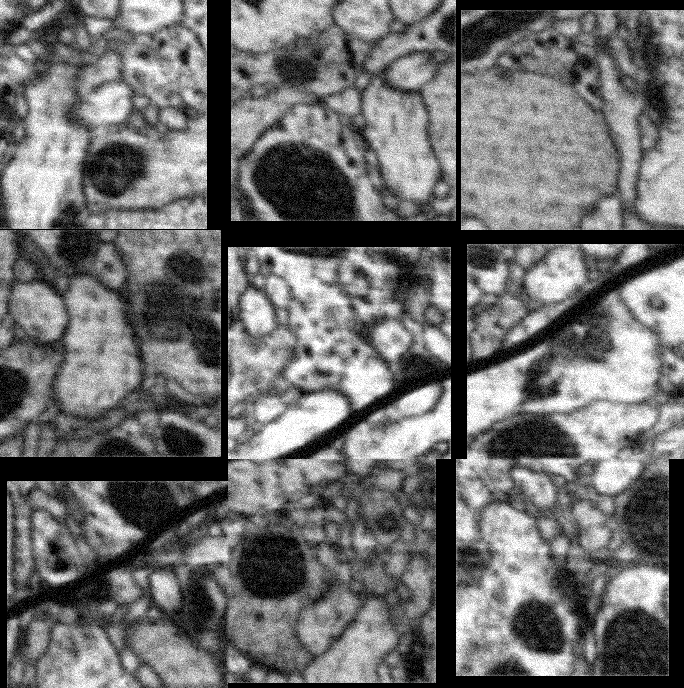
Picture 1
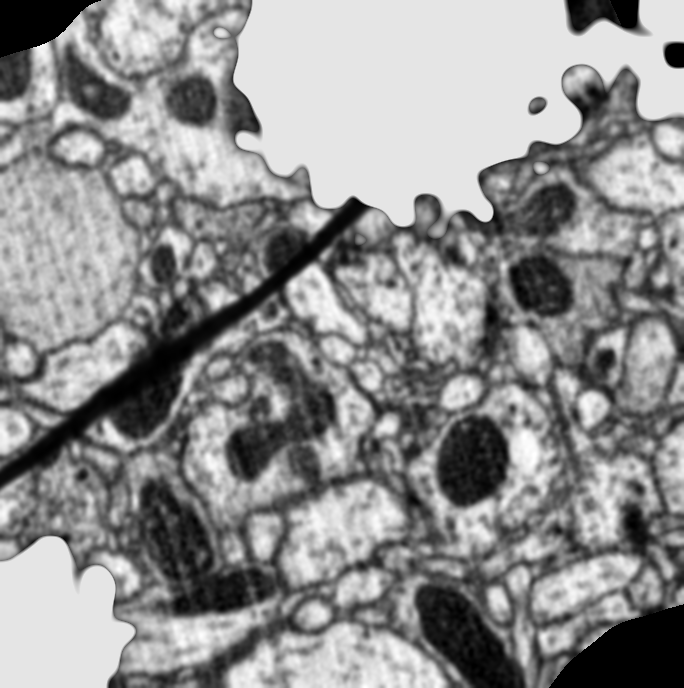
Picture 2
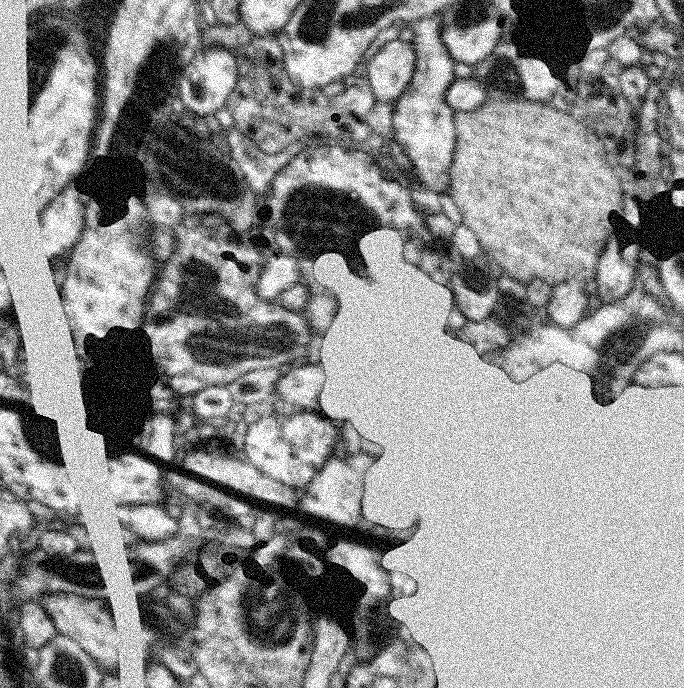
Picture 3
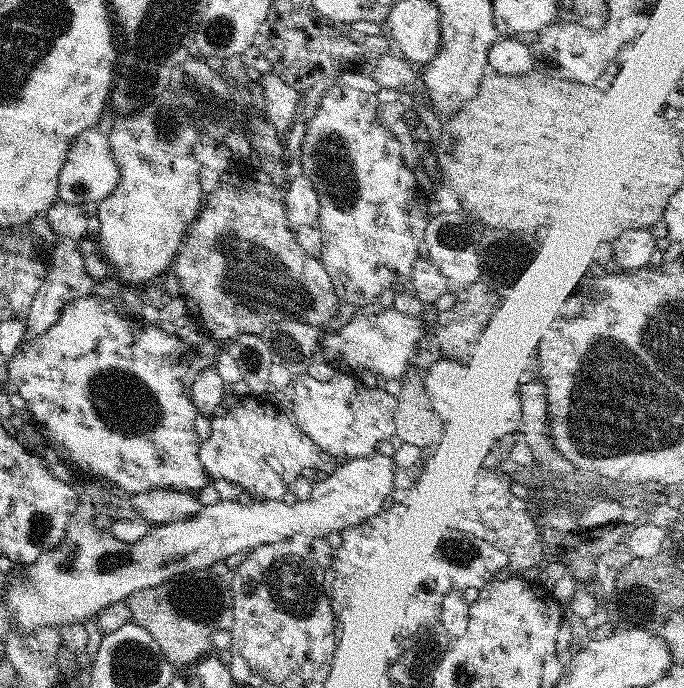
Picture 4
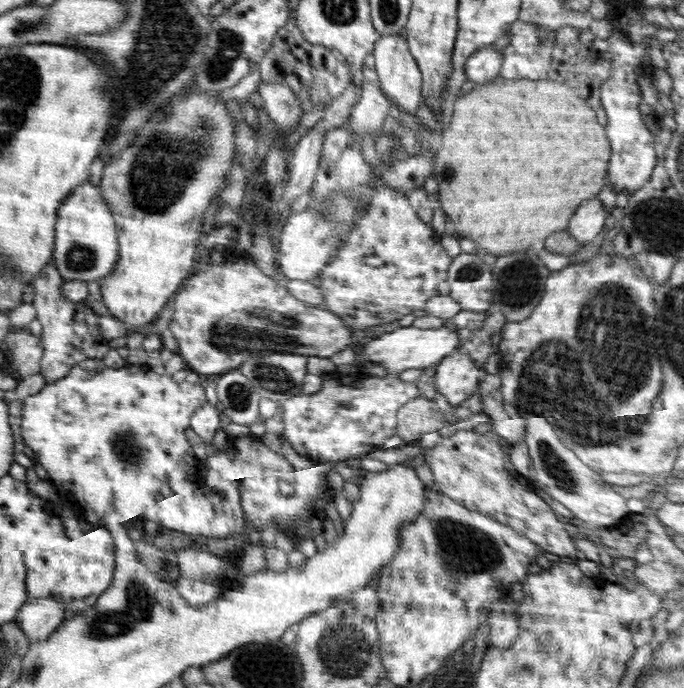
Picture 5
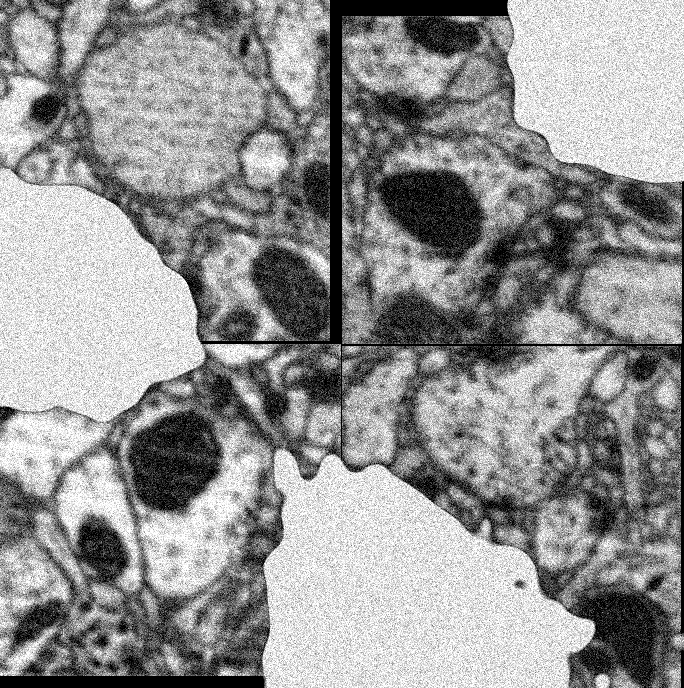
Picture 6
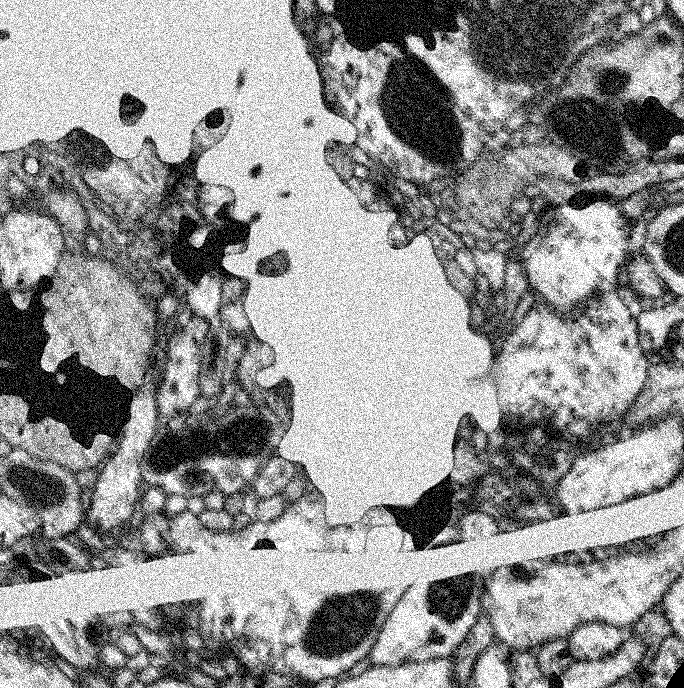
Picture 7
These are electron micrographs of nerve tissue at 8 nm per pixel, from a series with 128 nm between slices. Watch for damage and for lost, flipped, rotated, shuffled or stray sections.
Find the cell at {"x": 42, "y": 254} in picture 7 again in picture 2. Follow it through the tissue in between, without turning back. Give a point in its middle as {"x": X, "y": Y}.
{"x": 132, "y": 175}

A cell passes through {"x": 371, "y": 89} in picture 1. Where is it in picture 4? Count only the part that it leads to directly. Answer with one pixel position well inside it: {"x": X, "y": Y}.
{"x": 464, "y": 2}

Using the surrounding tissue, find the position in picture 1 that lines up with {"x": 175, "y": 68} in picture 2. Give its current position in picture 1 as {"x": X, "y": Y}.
{"x": 634, "y": 301}

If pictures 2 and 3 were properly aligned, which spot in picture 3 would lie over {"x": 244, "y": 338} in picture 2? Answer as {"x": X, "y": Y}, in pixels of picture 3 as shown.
{"x": 302, "y": 322}

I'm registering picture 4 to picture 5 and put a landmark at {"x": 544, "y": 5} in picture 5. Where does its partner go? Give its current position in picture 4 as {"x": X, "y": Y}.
{"x": 603, "y": 13}

